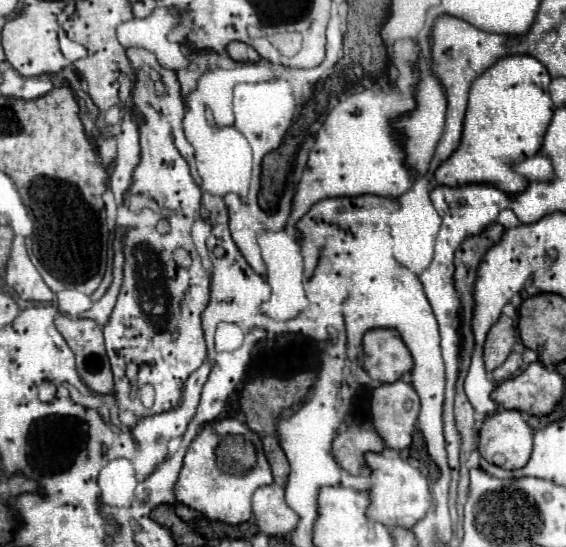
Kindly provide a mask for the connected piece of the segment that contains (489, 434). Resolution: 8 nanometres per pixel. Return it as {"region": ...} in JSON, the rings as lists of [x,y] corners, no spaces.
{"region":[[[498,410],[480,426],[480,454],[506,470],[526,466],[532,454],[532,428],[518,410]]]}

